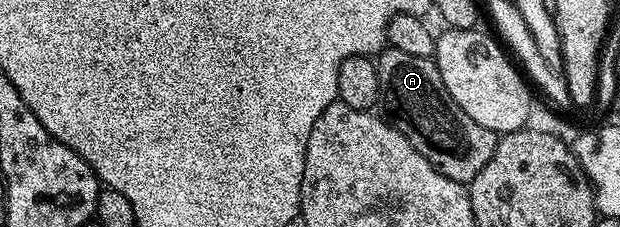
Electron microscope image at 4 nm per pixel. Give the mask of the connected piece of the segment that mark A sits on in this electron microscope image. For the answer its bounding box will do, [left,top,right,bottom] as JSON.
[377,47,499,183]

